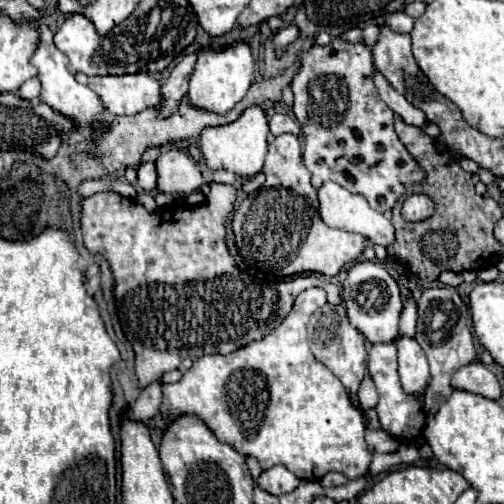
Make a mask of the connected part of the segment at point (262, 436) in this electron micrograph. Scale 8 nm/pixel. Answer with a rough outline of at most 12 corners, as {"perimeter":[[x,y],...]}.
{"perimeter":[[322,288],[162,384],[262,470],[366,474],[366,416],[310,352]]}

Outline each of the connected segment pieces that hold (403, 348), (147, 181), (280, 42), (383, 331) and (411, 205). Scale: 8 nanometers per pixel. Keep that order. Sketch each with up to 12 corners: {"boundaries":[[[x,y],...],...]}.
{"boundaries":[[[412,338],[398,340],[398,374],[406,394],[430,382],[426,354]],[[154,162],[138,166],[138,186],[144,192],[154,192],[158,172]],[[284,26],[274,36],[276,52],[280,54],[298,38],[294,26]],[[358,262],[342,292],[348,320],[372,344],[398,340],[400,288]],[[410,194],[402,218],[426,220],[434,214],[434,202],[426,194]]]}

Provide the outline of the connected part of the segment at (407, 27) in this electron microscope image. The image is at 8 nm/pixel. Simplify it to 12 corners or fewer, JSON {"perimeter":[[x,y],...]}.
{"perimeter":[[394,12],[386,24],[396,32],[412,32],[414,18]]}

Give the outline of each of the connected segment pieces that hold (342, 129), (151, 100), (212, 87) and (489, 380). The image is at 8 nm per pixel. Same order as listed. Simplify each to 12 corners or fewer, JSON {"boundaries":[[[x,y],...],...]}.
{"boundaries":[[[366,44],[302,52],[290,86],[314,188],[386,212],[424,178]],[[76,74],[112,114],[158,106],[152,74]],[[246,42],[198,52],[192,106],[226,114],[254,80]],[[482,362],[456,370],[452,386],[490,400],[500,382]]]}

